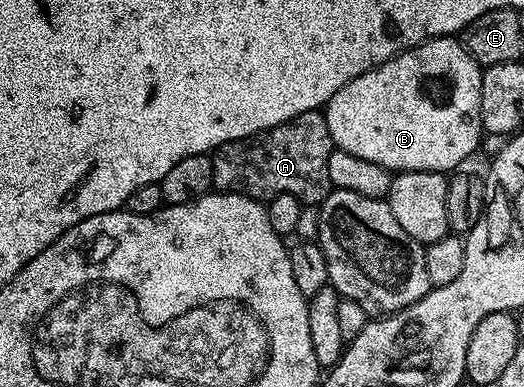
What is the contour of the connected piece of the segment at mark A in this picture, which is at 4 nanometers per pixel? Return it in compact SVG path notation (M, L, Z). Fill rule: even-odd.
M322 112L302 113L272 129L245 139L230 141L210 154L213 186L221 193L240 193L263 203L277 195L293 195L304 206L318 206L333 186L329 179L329 155L333 142Z

